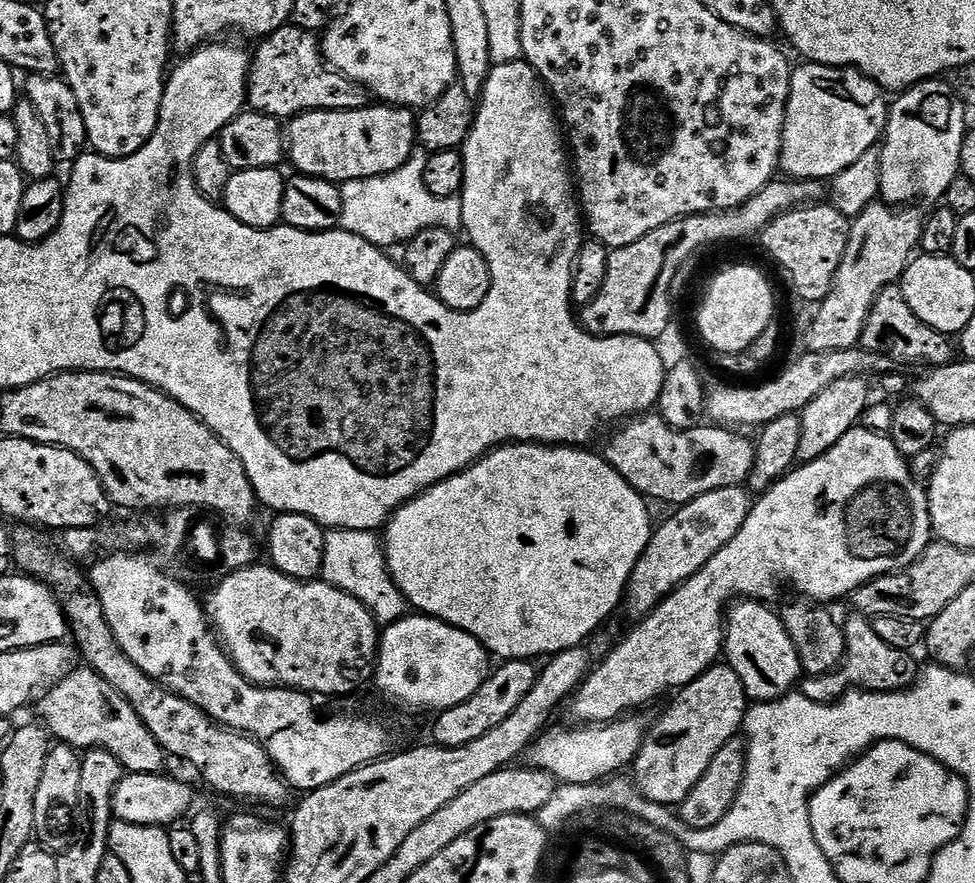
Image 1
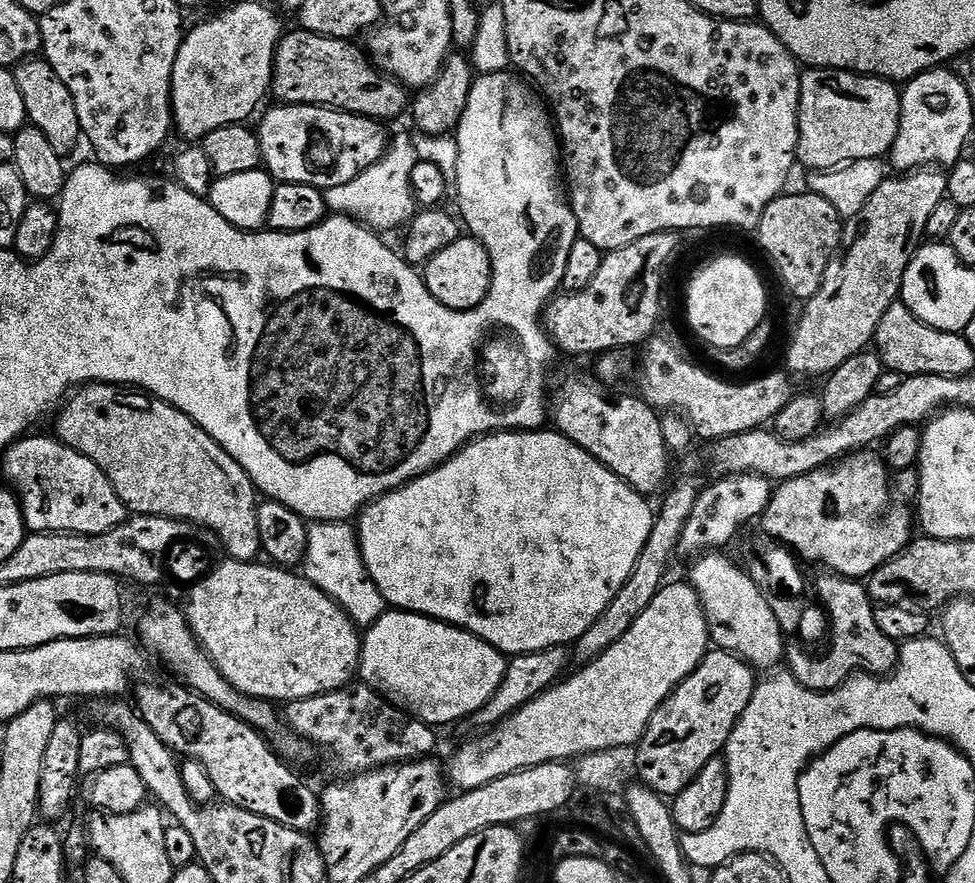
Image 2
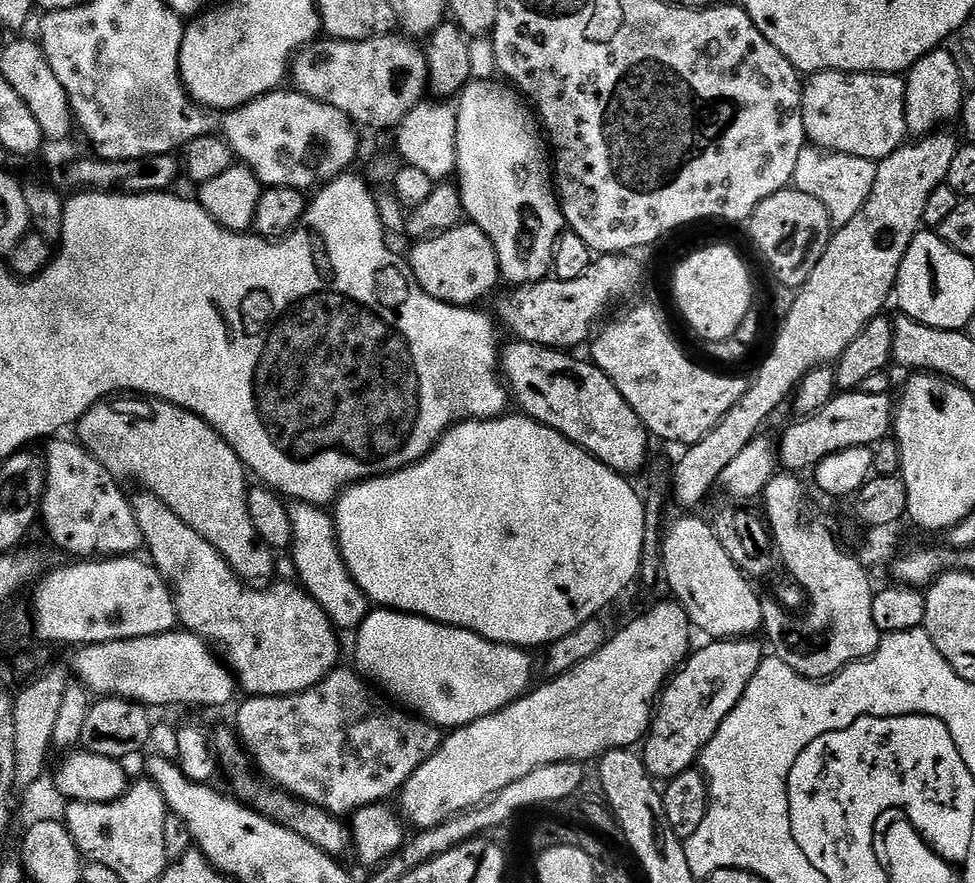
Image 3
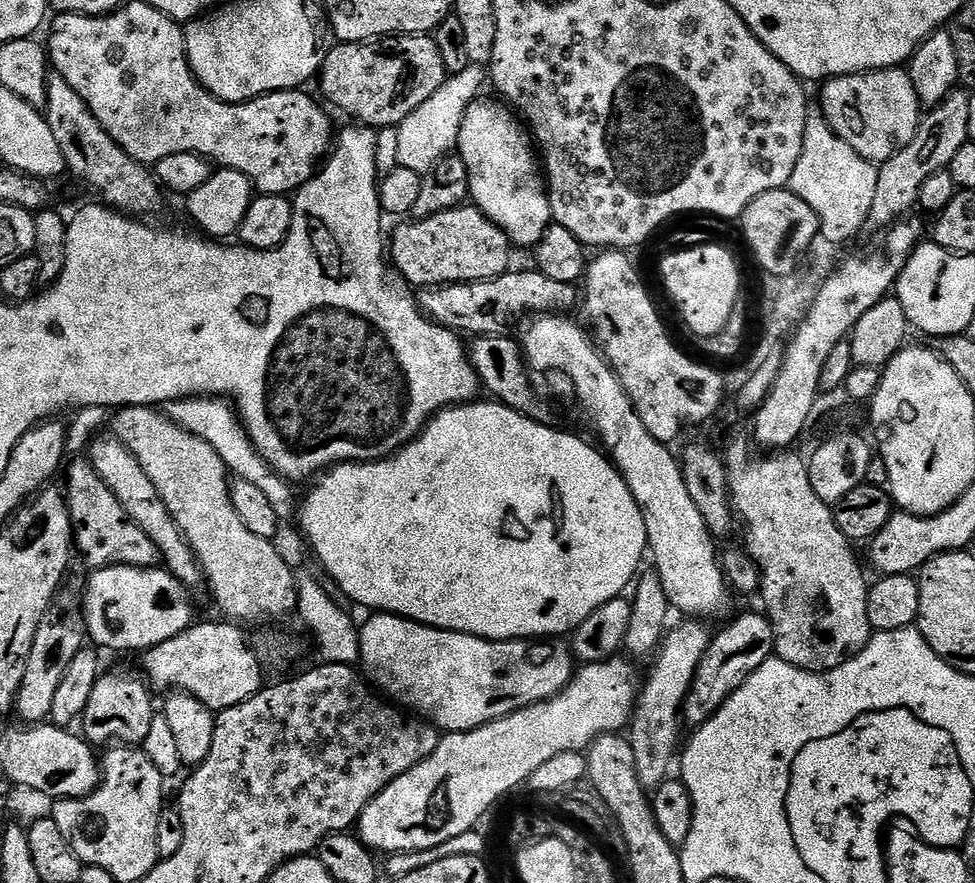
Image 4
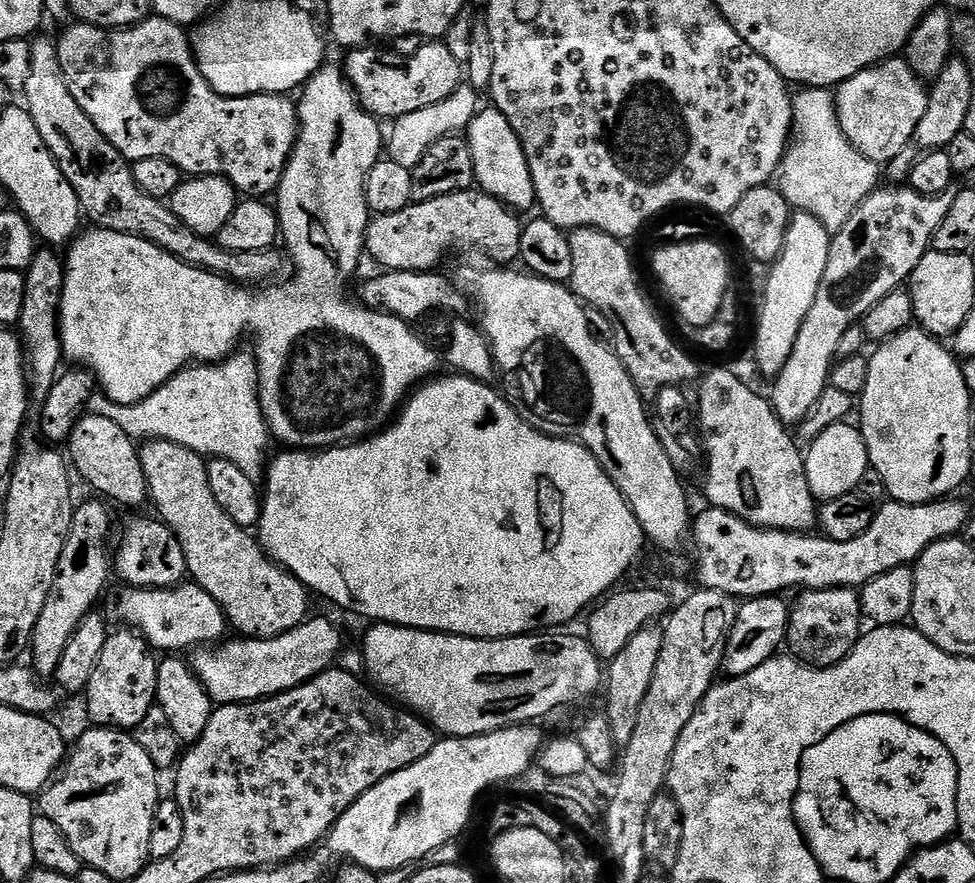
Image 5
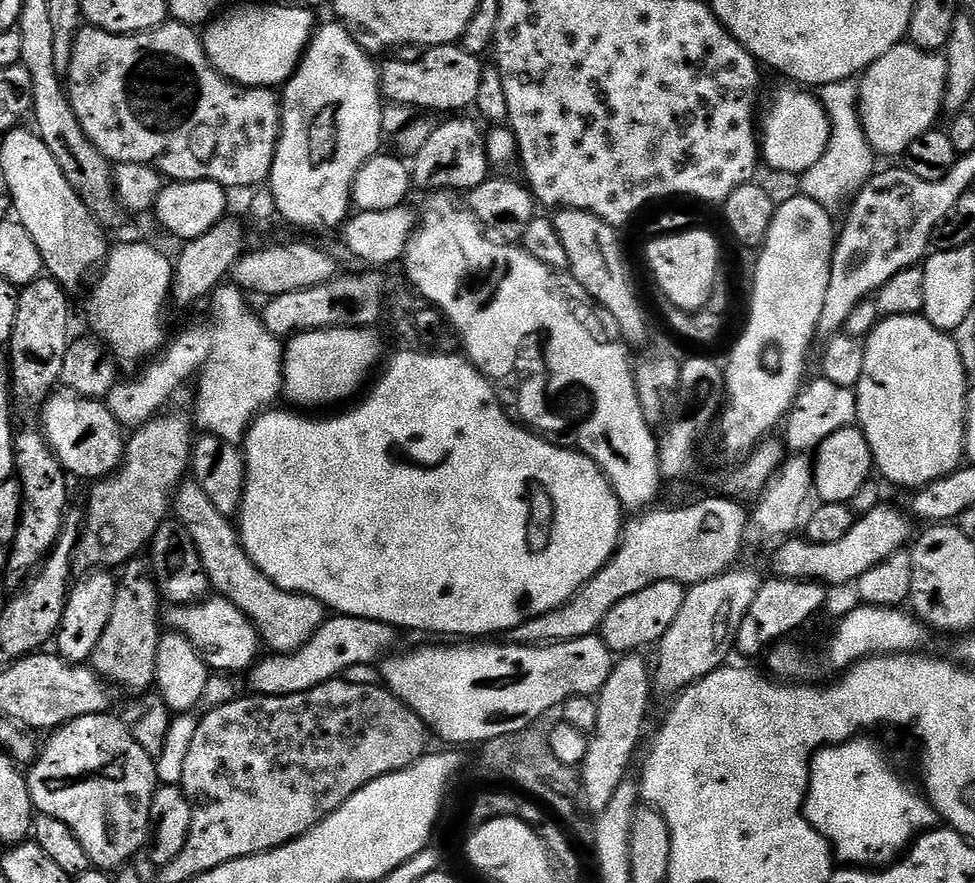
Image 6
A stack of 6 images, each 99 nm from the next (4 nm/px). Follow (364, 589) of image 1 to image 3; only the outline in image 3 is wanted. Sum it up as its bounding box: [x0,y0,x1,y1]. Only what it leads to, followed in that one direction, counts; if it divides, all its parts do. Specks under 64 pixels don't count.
[275,500,370,633]

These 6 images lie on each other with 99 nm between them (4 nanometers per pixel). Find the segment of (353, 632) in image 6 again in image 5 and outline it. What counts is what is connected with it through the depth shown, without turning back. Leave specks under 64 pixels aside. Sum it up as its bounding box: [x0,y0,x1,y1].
[190,616,345,705]

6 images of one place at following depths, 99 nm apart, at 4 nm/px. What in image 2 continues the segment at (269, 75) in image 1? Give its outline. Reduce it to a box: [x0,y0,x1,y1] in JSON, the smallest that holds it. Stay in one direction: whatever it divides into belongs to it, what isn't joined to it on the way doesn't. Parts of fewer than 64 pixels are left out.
[271,30,410,122]

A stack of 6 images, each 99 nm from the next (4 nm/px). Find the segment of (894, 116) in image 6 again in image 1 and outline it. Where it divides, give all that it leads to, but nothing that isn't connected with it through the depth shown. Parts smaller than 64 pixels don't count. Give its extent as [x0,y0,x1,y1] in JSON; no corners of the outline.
[780,62,889,181]

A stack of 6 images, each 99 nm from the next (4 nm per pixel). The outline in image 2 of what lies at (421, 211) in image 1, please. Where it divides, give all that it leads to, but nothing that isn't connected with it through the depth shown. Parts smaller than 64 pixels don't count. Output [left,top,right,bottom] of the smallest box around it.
[326,135,418,234]

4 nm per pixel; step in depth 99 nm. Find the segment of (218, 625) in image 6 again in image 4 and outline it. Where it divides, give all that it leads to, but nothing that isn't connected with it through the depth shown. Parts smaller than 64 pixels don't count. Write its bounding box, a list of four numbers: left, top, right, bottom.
[82,566,194,654]

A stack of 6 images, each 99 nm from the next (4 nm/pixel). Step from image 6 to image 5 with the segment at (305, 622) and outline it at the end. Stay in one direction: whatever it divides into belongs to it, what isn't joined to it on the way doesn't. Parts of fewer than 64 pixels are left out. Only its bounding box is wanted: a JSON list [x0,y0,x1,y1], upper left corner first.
[139,440,310,640]

